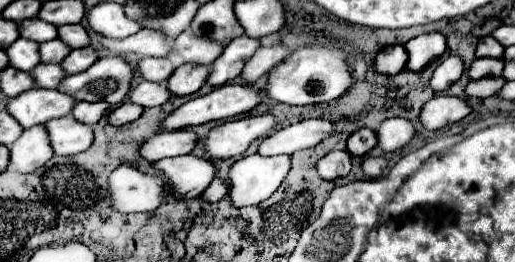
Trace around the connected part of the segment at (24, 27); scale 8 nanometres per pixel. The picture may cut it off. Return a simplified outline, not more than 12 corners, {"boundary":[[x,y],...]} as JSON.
{"boundary":[[41,19],[19,23],[19,37],[43,43],[35,35],[57,35],[57,27]]}

